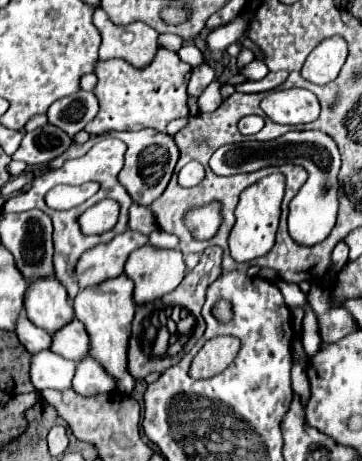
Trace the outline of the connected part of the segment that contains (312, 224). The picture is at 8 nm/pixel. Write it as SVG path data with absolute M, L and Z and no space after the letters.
M291 131L279 139L259 143L259 141L243 141L243 143L231 143L227 147L219 147L209 167L215 175L235 175L235 173L249 173L263 169L267 165L283 165L283 163L295 163L303 165L311 177L311 183L315 183L315 191L299 191L297 201L289 203L289 235L299 241L301 245L313 245L317 241L323 241L335 221L339 211L339 169L341 169L341 155L335 145L335 141L321 133L321 131Z

